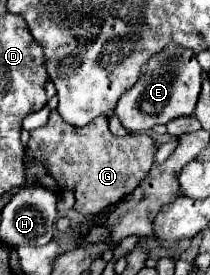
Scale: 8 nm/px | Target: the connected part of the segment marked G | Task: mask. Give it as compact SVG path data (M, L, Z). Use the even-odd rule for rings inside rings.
M51 111L45 127L31 131L27 153L35 165L25 173L25 185L41 185L49 189L73 189L75 209L93 217L119 199L129 195L153 165L155 145L147 133L115 137L109 131L107 117L97 117L91 125L71 127L57 111Z

